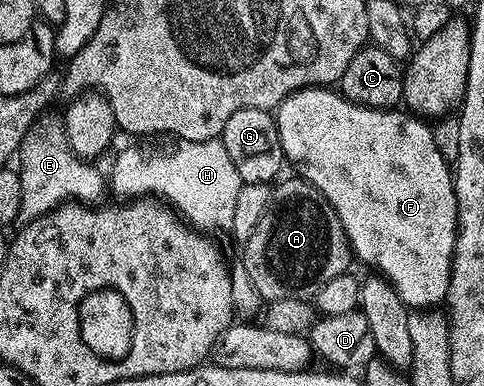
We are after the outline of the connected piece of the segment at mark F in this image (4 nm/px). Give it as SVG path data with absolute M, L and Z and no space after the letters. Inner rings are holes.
M312 87L299 89L290 93L287 98L277 106L274 114L275 126L279 132L279 145L283 148L283 156L288 166L292 165L294 172L304 181L313 183L321 195L333 207L337 219L341 219L341 227L347 236L347 242L351 244L351 252L359 257L367 265L372 265L374 272L383 277L395 288L397 295L415 311L427 311L432 307L439 307L446 302L447 292L451 283L451 260L455 254L455 240L459 234L459 208L457 207L457 195L455 194L455 178L452 166L443 158L441 151L437 151L437 143L434 142L435 130L424 118L408 111L403 107L394 109L375 109L372 105L359 105L351 101L342 93L331 87Z

